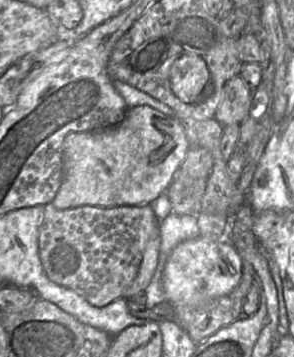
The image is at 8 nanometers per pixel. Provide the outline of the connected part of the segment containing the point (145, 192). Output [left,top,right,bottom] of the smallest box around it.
[51,105,190,210]

